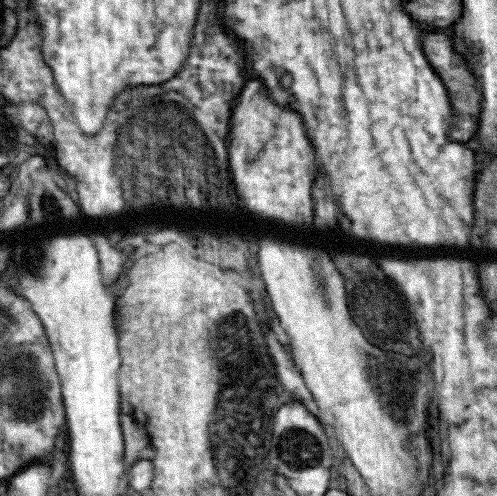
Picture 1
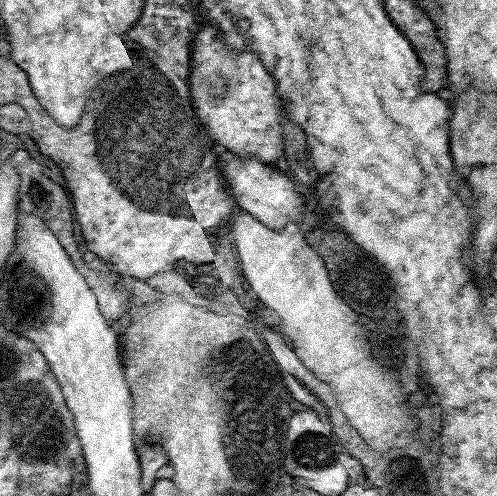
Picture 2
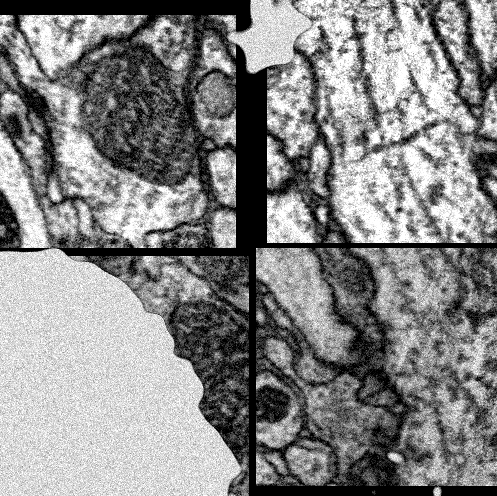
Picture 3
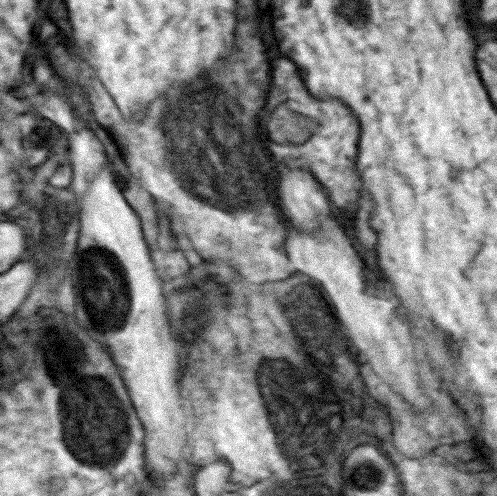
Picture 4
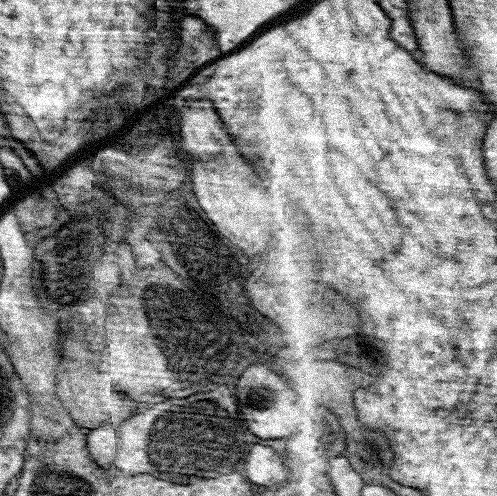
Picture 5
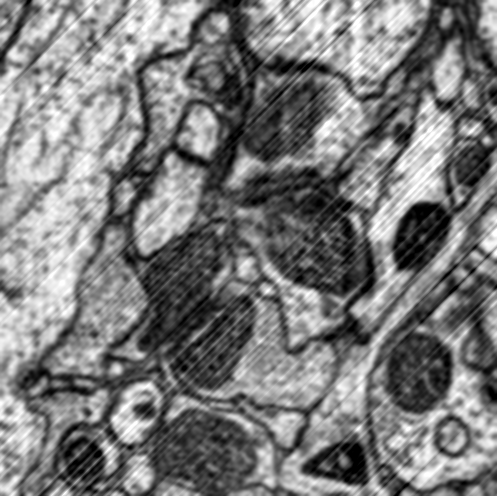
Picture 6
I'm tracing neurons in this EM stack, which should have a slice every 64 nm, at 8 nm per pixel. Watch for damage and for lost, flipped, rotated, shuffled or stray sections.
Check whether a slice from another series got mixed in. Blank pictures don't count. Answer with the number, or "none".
none

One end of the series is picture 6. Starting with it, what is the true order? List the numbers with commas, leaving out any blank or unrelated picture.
6, 5, 4, 3, 2, 1

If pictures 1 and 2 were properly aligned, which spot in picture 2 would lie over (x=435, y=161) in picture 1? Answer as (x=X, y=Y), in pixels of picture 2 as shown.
(x=407, y=112)

